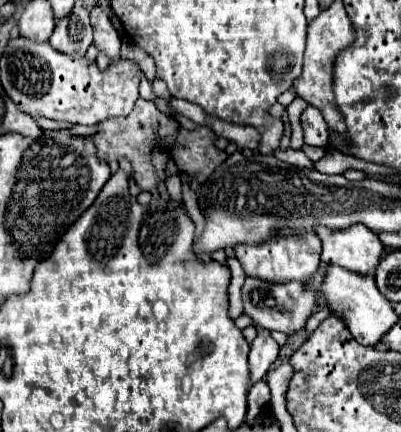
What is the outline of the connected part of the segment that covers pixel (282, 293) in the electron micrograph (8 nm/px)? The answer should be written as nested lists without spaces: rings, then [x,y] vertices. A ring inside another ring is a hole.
[[[247,277],[243,285],[243,305],[245,305],[245,313],[253,317],[255,325],[267,331],[281,331],[285,335],[295,335],[297,331],[305,329],[305,323],[315,311],[315,307],[319,305],[319,301],[317,301],[317,293],[299,281],[269,283],[269,281]]]

